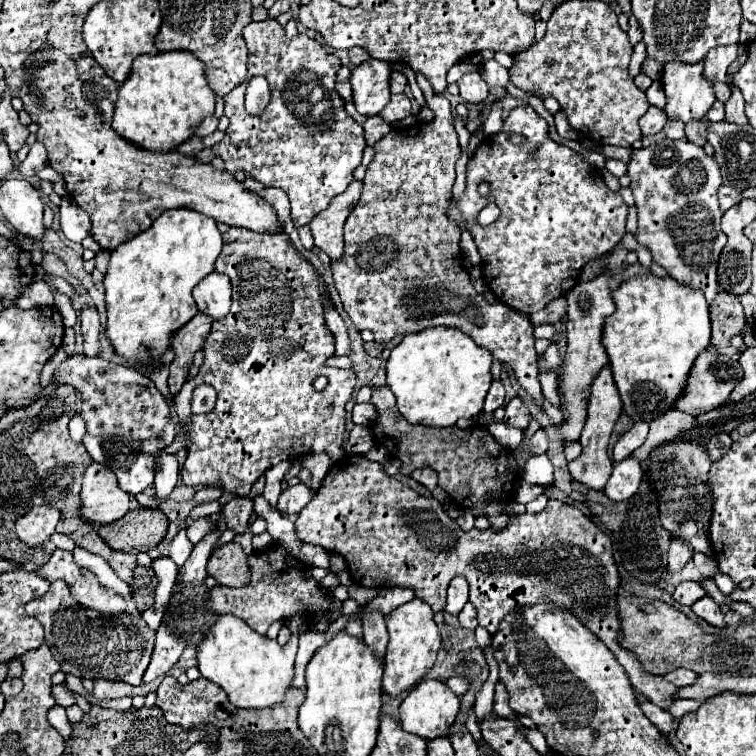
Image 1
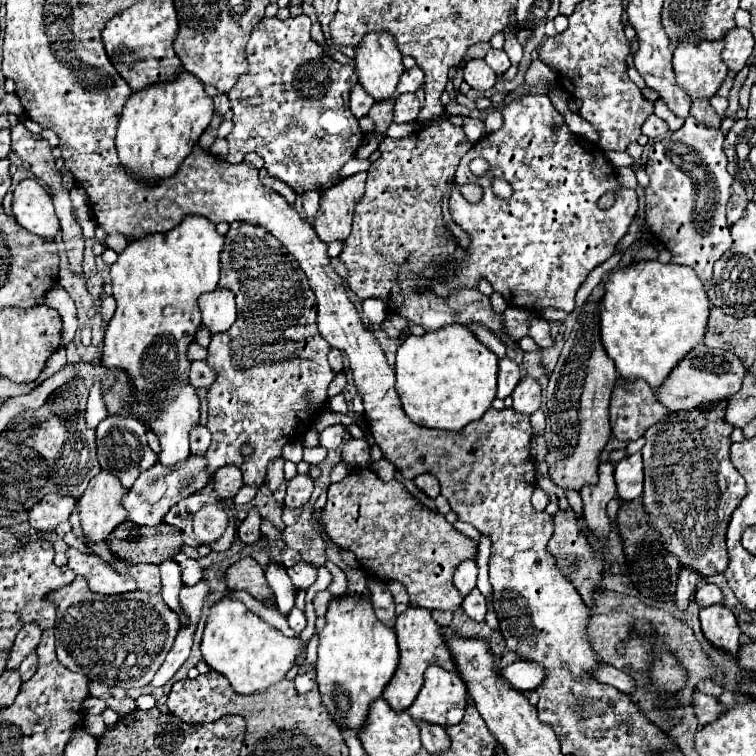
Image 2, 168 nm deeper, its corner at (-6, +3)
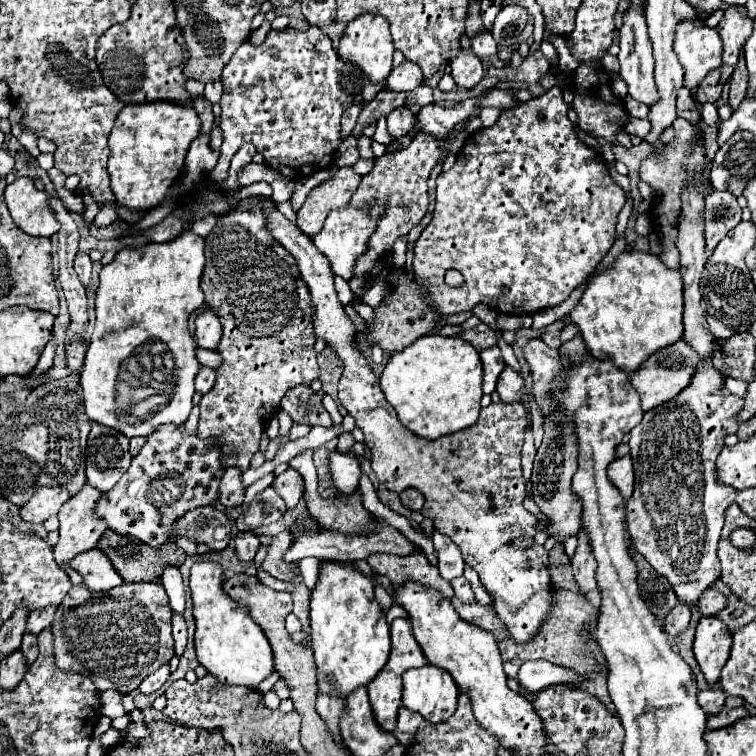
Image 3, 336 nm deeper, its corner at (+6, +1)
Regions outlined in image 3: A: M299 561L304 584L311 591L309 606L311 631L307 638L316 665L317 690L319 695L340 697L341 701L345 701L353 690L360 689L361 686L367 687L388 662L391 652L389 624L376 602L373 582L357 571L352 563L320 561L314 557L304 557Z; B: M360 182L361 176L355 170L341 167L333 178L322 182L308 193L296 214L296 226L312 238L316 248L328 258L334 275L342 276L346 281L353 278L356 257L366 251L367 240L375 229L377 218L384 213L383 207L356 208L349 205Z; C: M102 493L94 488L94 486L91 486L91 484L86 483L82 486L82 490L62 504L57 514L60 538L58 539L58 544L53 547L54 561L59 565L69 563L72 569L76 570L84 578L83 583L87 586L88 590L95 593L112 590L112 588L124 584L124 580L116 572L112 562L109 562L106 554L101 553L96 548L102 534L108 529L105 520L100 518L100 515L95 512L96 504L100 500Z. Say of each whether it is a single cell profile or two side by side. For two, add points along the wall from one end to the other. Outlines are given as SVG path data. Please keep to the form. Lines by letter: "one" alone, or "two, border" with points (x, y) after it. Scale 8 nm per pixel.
A: two, border (321, 561), (317, 580), (311, 590)
B: two, border (348, 205), (334, 209), (325, 218), (319, 231), (311, 237)
C: two, border (95, 548), (79, 553), (69, 563)

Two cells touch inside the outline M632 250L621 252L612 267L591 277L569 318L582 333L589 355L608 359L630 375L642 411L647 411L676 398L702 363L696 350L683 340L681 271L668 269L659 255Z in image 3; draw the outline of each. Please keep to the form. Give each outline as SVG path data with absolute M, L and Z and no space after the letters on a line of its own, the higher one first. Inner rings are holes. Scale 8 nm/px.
M636 249L623 251L618 255L612 267L591 277L584 292L569 318L575 324L589 350L589 355L599 360L608 359L617 369L624 370L628 375L637 373L648 358L655 352L683 340L684 335L684 300L683 280L681 271L668 269L661 262L659 255Z
M679 340L671 346L655 352L653 357L648 358L643 367L637 370L637 373L630 375L632 387L635 388L639 400L641 400L642 411L651 410L656 406L664 405L664 402L671 401L672 398L676 398L690 384L701 364L701 357L684 340Z

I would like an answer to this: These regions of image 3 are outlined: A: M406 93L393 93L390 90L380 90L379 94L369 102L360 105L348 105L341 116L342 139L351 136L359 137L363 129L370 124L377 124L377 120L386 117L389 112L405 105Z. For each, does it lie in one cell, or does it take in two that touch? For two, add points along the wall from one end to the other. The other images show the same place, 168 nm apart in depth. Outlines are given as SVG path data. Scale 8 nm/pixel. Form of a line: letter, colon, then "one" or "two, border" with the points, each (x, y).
A: two, border (361, 105), (356, 123), (352, 128), (353, 134)

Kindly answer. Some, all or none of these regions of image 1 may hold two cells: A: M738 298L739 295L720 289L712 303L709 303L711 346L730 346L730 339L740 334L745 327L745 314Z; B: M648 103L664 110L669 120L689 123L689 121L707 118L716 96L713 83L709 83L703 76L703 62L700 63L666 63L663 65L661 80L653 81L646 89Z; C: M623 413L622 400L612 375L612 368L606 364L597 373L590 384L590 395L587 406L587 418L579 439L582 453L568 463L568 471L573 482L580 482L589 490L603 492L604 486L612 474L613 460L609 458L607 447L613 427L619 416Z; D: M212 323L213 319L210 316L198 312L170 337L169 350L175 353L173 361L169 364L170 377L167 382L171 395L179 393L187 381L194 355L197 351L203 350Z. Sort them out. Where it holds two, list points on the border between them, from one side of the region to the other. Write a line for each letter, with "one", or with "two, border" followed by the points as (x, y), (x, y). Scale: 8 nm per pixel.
A: one
B: two, border (661, 80), (660, 84), (665, 97), (663, 108)
C: one
D: one

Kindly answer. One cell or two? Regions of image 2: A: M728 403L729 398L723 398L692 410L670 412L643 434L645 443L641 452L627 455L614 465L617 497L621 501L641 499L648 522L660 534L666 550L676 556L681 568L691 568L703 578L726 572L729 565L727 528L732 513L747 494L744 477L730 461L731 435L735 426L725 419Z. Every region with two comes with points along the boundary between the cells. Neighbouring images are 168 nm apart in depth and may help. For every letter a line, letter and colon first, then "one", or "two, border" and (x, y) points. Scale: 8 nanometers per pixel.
A: two, border (641, 452), (644, 476), (641, 498)

